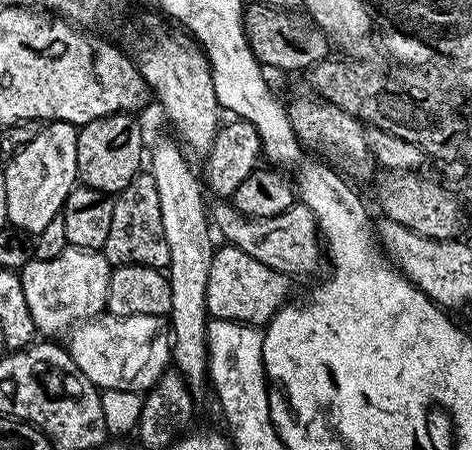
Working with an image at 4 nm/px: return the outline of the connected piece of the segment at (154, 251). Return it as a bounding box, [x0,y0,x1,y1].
[102,170,169,269]

